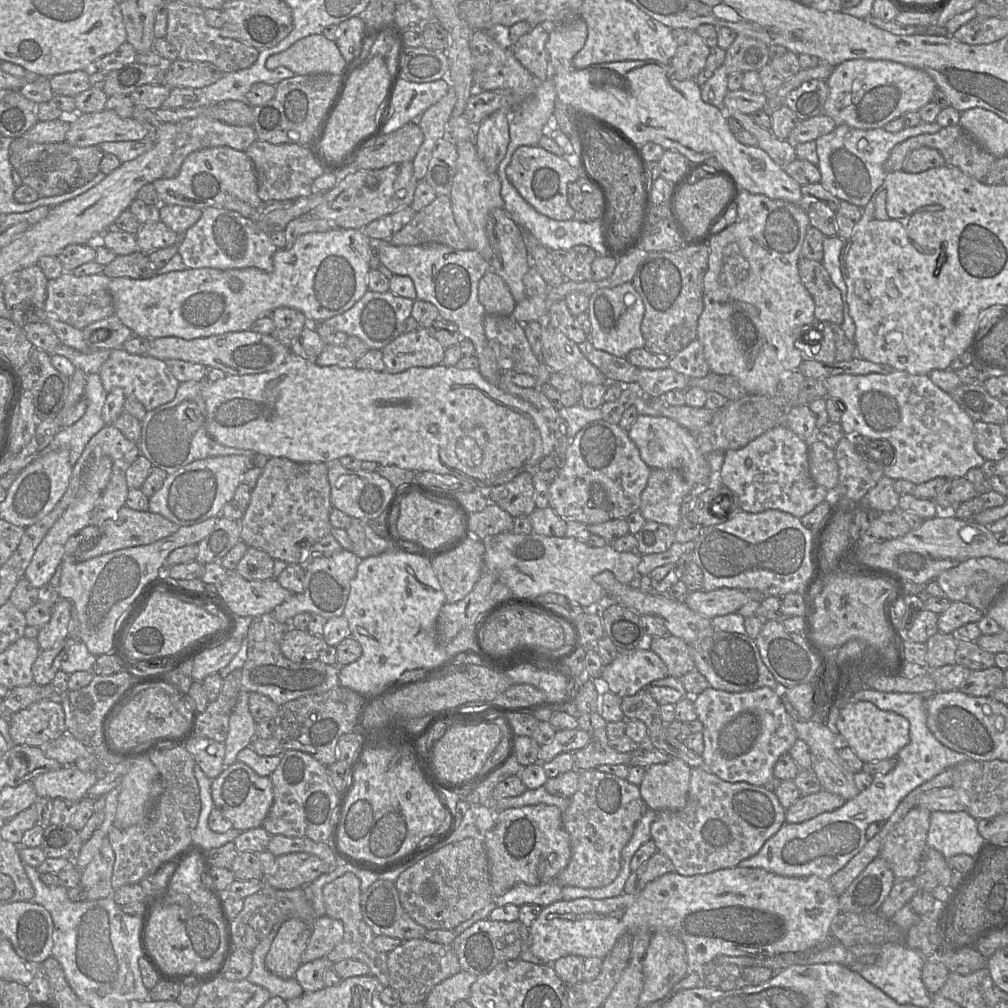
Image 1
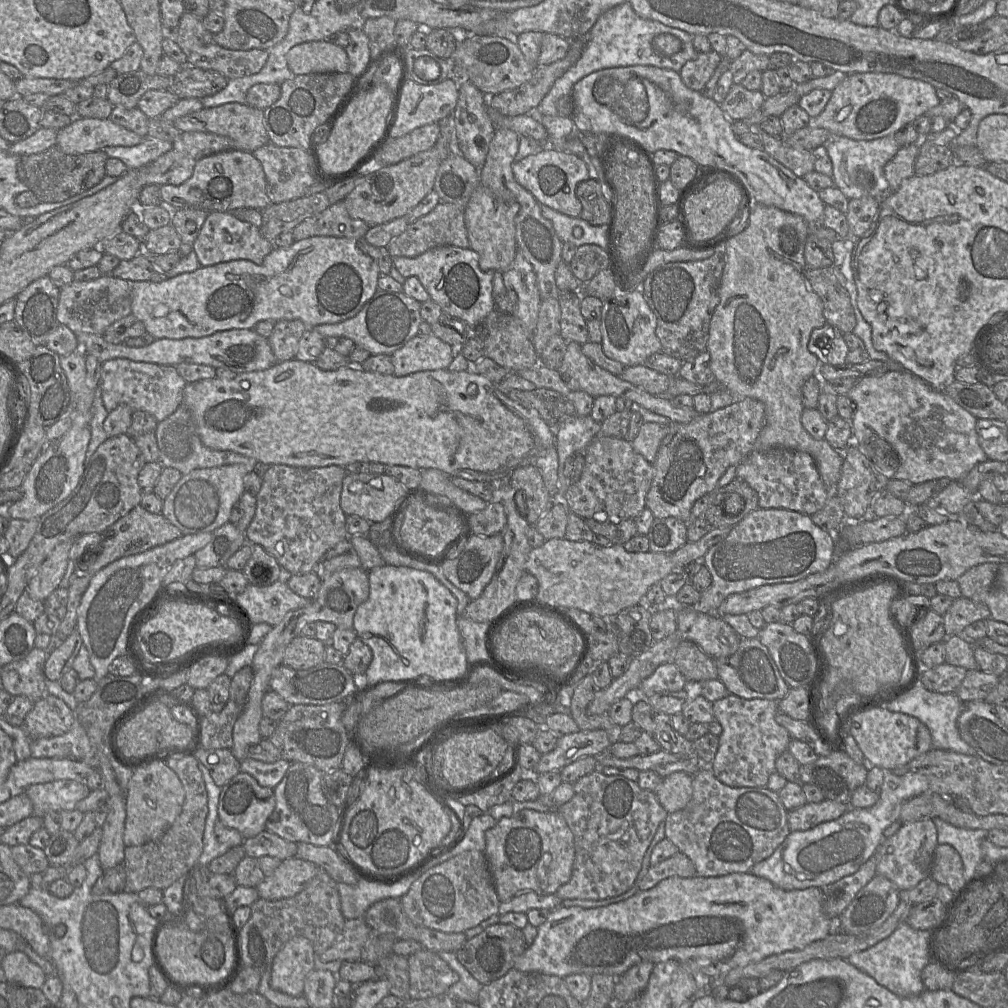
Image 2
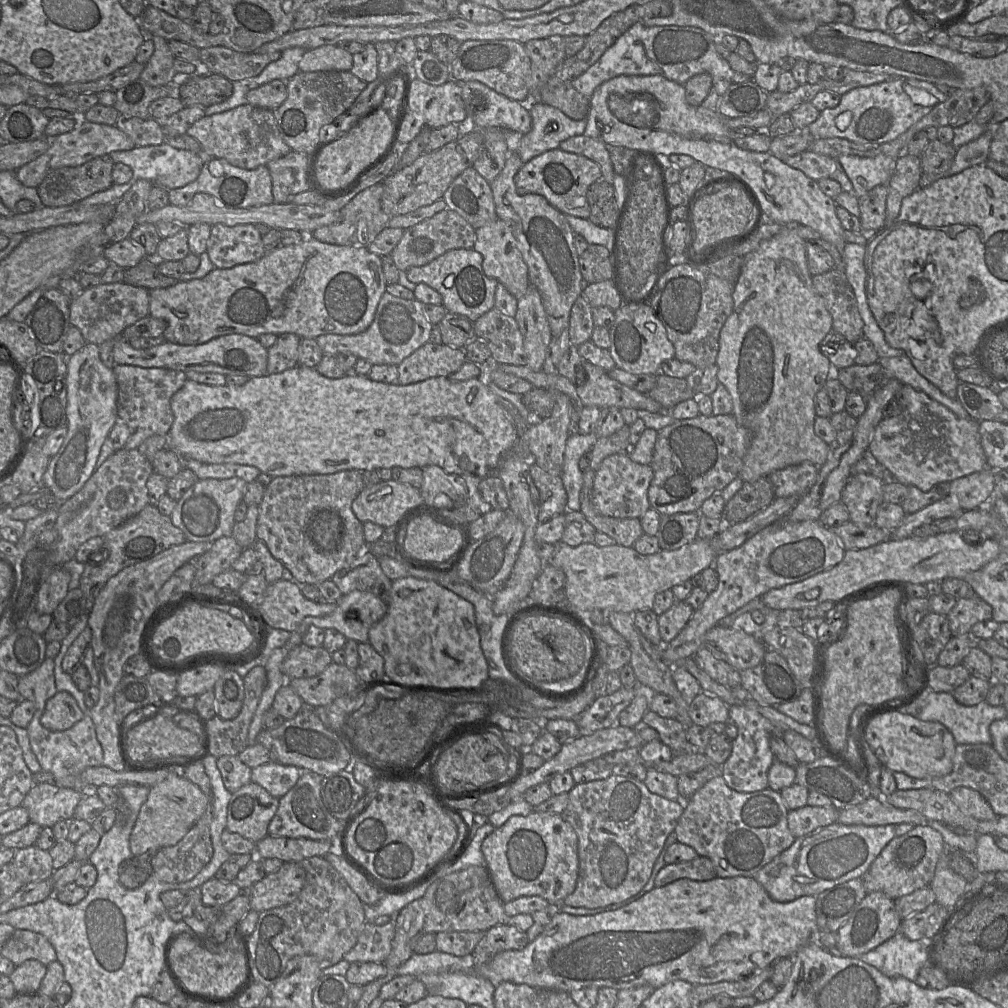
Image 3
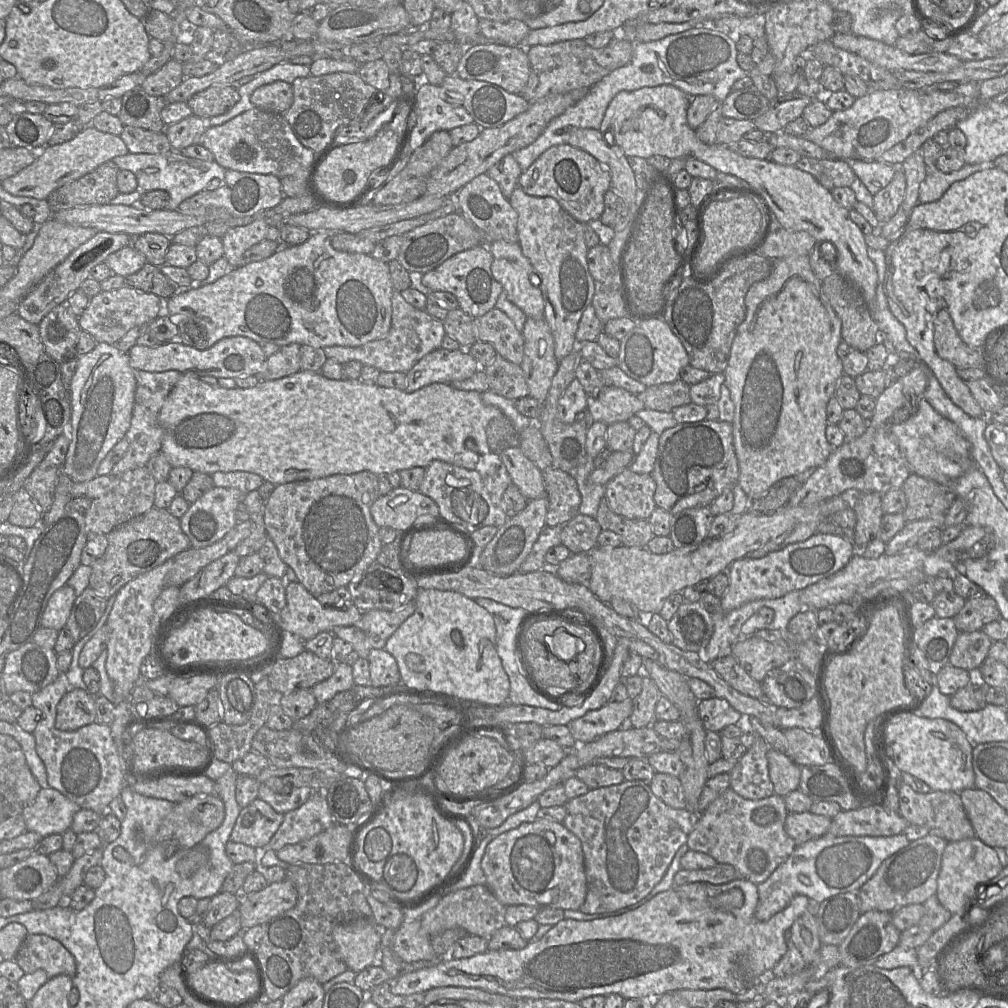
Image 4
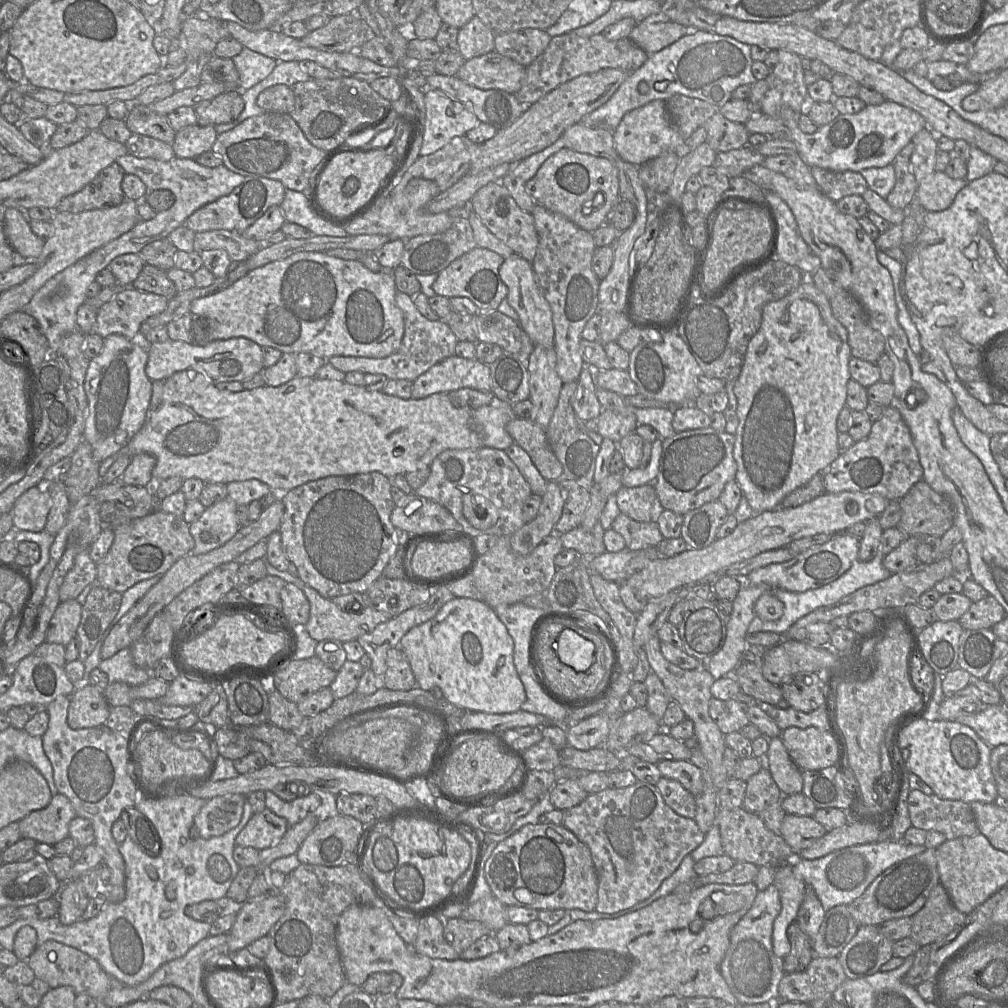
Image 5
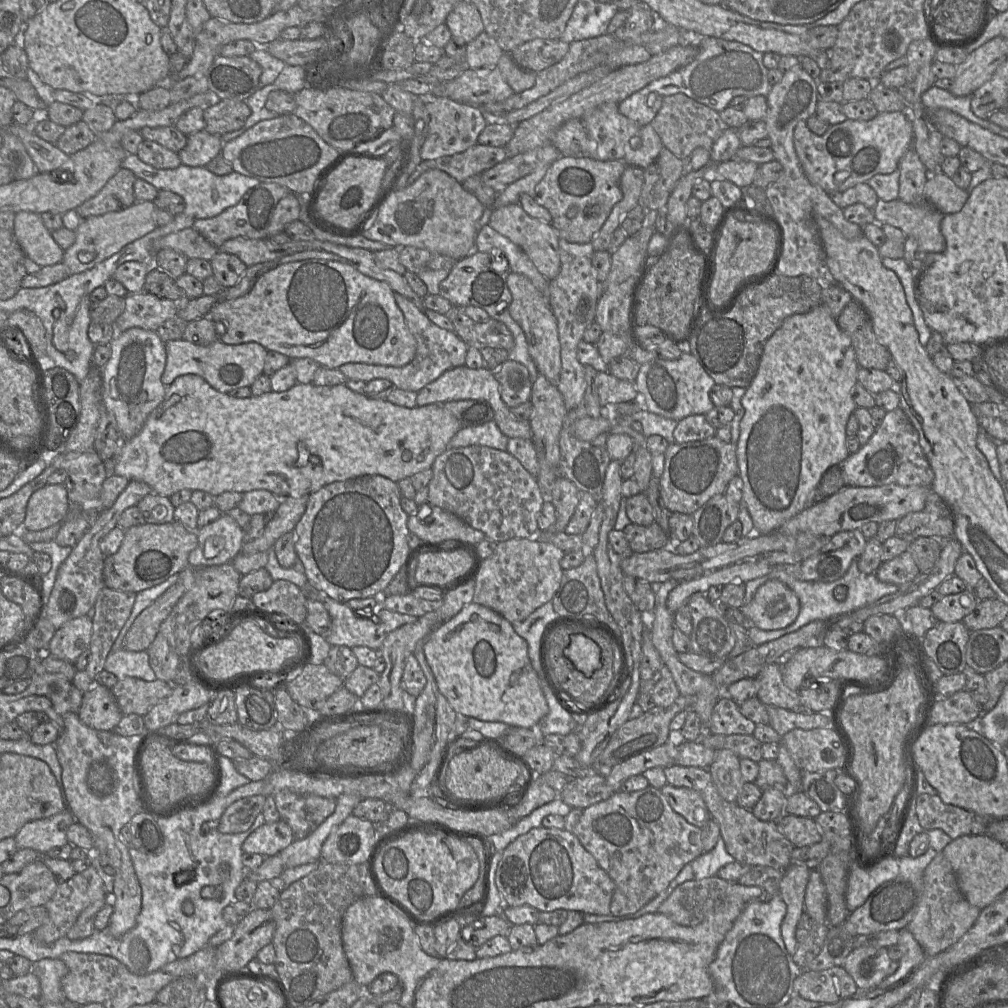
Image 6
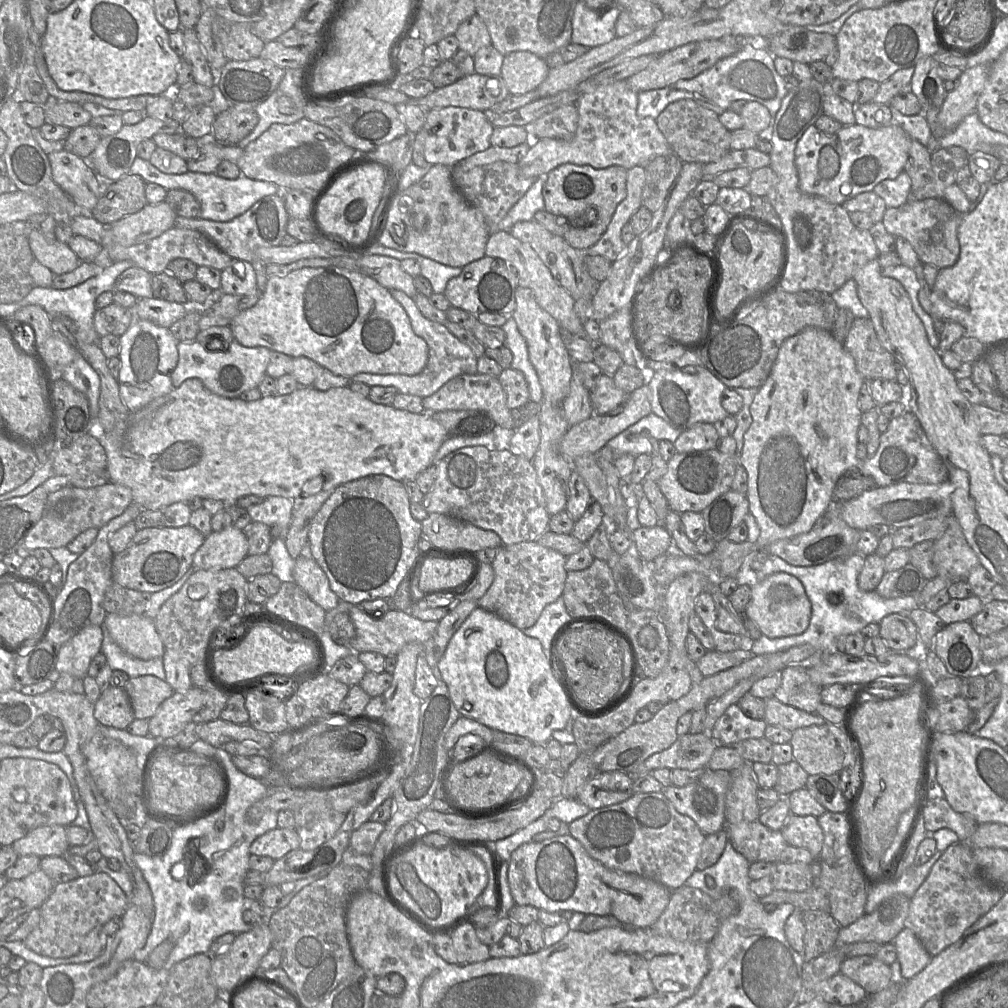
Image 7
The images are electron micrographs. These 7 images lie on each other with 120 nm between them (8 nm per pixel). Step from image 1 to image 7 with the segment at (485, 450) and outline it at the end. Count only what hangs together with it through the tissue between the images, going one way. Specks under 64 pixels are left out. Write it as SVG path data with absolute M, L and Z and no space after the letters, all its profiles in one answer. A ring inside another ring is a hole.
M197 378L185 380L170 393L154 399L136 411L130 412L126 420L112 431L104 432L98 428L96 432L90 434L94 435L105 449L109 482L128 487L132 492L133 502L143 509L151 511L162 510L173 503L186 502L195 497L220 500L226 505L235 504L239 498L248 495L296 499L302 496L305 484L319 476L324 480L320 492L334 491L338 486L346 482L378 474L383 474L405 483L409 480L415 480L421 472L432 464L436 452L446 439L445 429L432 418L431 413L423 412L416 414L396 409L392 405L376 404L369 400L368 397L363 397L353 392L349 387L331 388L326 391L317 390L312 386L299 387L287 395L262 397L255 401L246 402L239 398L230 399L214 394Z

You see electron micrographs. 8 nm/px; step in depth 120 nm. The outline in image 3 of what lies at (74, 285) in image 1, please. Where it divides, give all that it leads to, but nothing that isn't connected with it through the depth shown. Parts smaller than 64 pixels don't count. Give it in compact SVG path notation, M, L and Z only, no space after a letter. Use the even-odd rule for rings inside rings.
M124 282L101 283L92 288L85 288L76 298L70 300L70 323L80 330L87 343L100 345L108 340L119 338L123 331L138 320L149 316L149 290Z

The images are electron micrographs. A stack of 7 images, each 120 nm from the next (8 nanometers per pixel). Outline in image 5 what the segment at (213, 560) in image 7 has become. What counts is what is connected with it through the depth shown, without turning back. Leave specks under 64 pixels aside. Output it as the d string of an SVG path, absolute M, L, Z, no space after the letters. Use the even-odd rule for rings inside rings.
M229 497L206 507L202 515L189 524L194 539L191 554L207 553L224 545L238 531L237 504Z

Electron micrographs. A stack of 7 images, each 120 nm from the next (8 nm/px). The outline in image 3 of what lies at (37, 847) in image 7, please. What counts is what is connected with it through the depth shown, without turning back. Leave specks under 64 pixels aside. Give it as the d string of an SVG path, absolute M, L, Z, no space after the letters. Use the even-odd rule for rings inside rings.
M35 783L22 806L27 810L30 822L42 828L52 828L61 820L71 820L82 798L83 792L72 788L54 783Z

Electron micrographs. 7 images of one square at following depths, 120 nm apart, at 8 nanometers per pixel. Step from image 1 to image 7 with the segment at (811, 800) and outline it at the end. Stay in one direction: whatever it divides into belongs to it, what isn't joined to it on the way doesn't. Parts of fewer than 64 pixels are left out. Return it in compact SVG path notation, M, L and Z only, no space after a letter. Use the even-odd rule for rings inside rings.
M789 814L780 831L789 846L805 848L818 860L824 833L816 817Z

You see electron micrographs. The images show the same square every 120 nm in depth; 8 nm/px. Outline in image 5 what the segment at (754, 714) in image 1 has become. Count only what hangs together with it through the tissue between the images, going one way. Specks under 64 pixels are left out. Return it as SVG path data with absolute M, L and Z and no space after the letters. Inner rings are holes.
M766 756L757 757L762 761L760 771L747 781L743 808L752 813L759 813L771 805L780 803L783 795L767 767Z

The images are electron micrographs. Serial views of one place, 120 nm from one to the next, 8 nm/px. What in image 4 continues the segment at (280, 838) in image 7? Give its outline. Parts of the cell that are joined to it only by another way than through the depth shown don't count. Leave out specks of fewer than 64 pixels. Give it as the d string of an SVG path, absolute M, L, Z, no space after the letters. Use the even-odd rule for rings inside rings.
M256 798L249 805L242 807L230 835L230 840L264 850L270 839L283 822L284 815L276 812L268 803Z

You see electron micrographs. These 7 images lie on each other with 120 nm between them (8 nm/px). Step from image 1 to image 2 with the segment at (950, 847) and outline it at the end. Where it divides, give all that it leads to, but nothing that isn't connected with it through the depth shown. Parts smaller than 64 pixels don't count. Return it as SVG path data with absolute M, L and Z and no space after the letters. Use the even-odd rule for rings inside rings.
M939 817L933 818L932 821L937 829L938 844L949 844L960 854L965 879L980 875L976 874L976 869L983 861L981 844L988 831L956 827Z

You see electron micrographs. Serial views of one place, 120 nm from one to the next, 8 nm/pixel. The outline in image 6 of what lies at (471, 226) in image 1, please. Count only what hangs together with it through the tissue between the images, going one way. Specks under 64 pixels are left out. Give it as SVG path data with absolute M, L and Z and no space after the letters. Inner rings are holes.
M509 272L507 285L512 294L508 311L525 334L529 354L535 362L538 372L544 375L550 383L558 386L561 372L561 348L557 319L548 298L543 296L526 276L516 272Z

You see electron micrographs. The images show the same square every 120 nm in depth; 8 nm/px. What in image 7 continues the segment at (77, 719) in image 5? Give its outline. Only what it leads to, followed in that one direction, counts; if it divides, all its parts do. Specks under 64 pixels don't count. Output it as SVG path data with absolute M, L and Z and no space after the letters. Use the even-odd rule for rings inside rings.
M110 686L103 690L94 704L94 717L103 726L126 729L135 715L124 688Z

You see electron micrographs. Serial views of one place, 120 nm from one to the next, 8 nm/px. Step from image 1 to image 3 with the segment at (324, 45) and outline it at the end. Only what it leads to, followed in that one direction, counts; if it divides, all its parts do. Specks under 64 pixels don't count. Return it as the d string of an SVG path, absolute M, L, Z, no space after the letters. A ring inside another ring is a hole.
M325 45L307 50L299 64L300 72L350 71L353 55L337 45Z

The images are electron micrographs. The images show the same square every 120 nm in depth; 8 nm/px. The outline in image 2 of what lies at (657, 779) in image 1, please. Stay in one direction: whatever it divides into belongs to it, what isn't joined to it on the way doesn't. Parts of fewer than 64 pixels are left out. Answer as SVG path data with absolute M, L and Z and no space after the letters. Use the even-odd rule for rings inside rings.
M673 772L663 778L654 793L668 814L679 811L692 798L693 776L685 772Z

